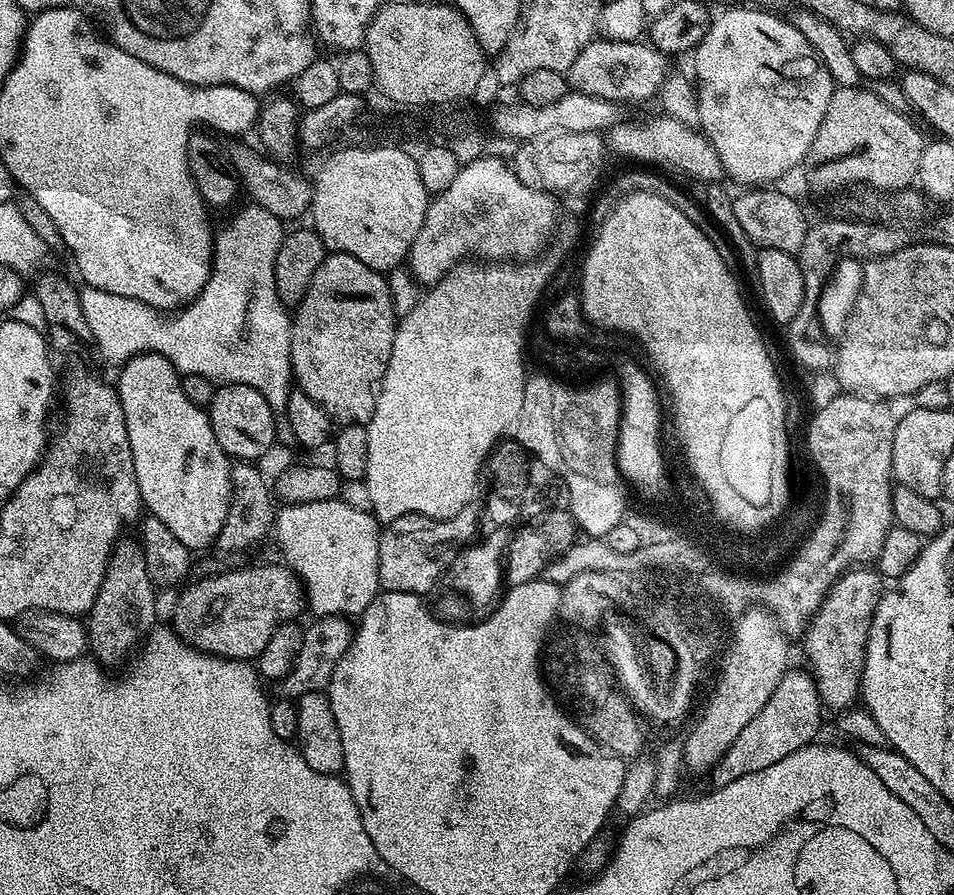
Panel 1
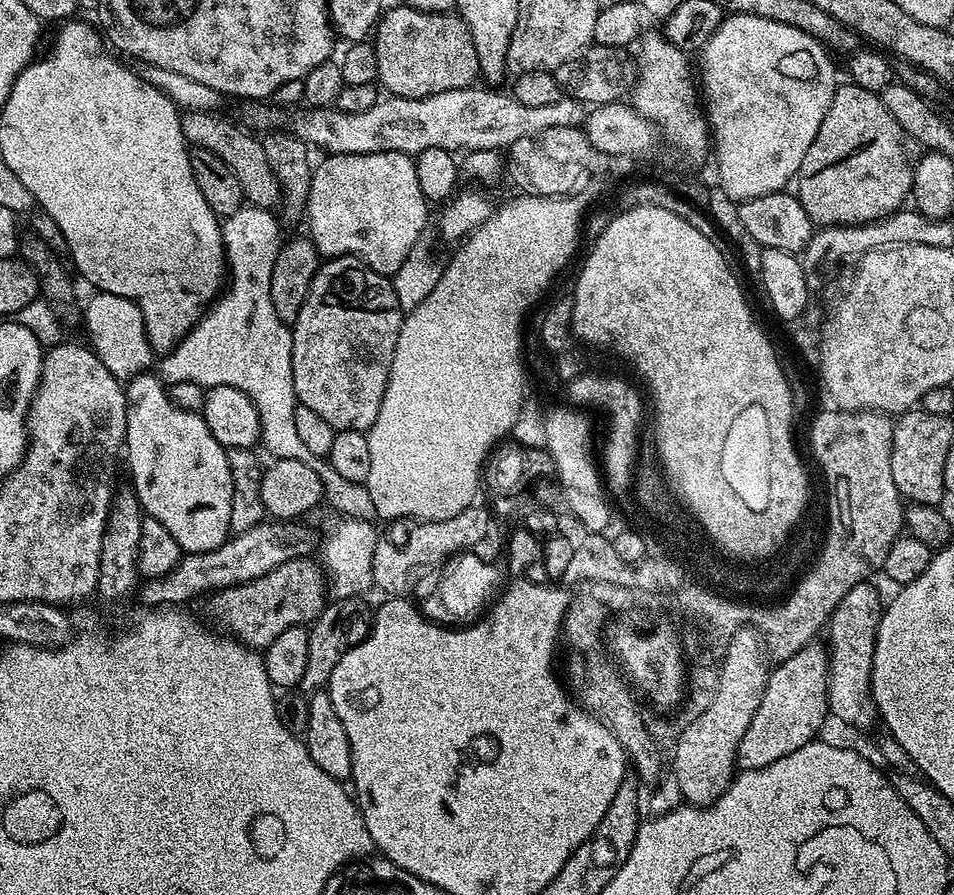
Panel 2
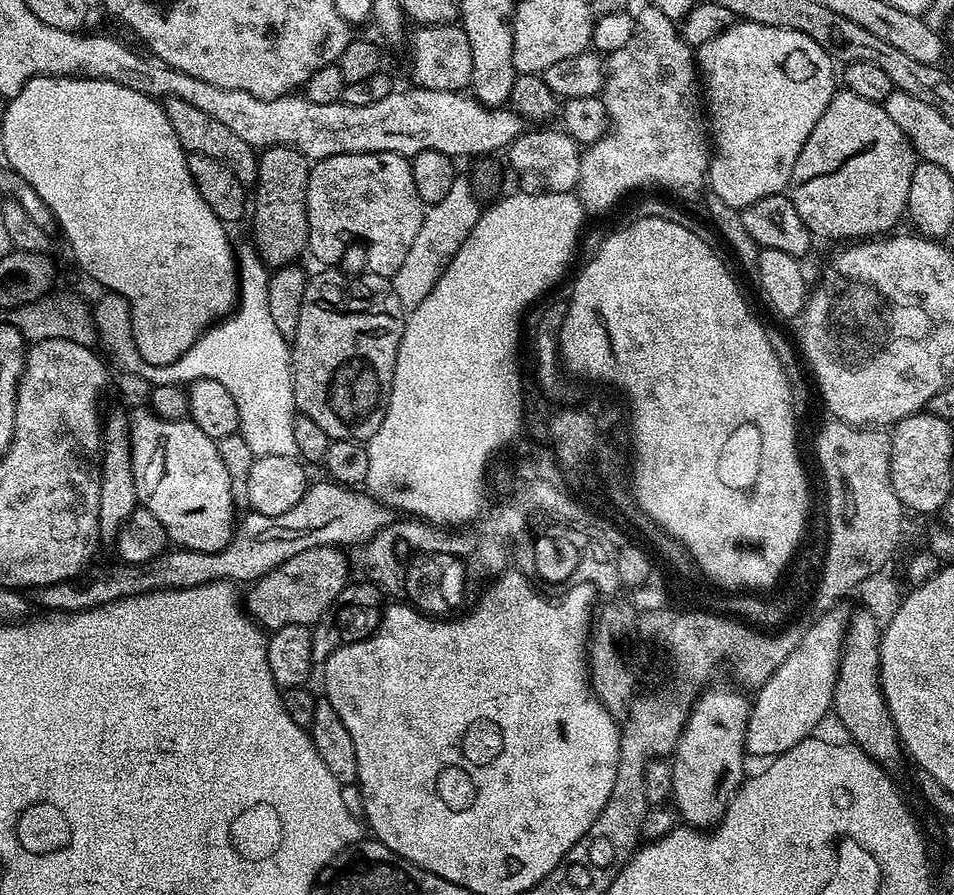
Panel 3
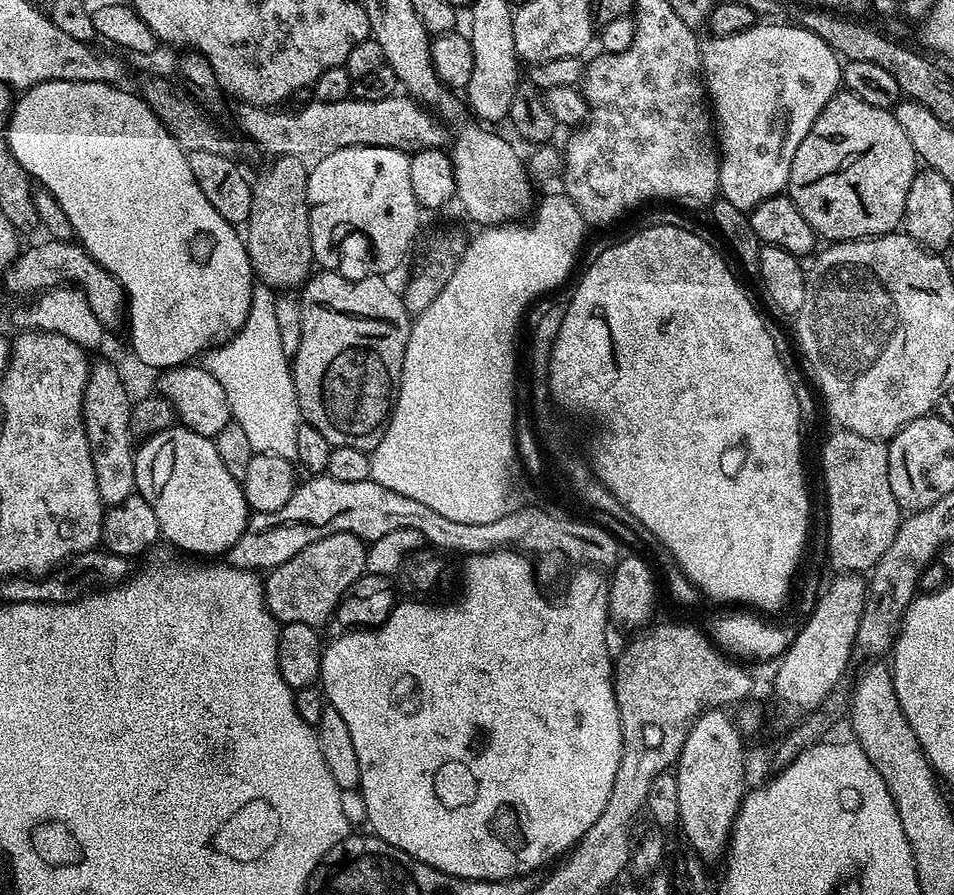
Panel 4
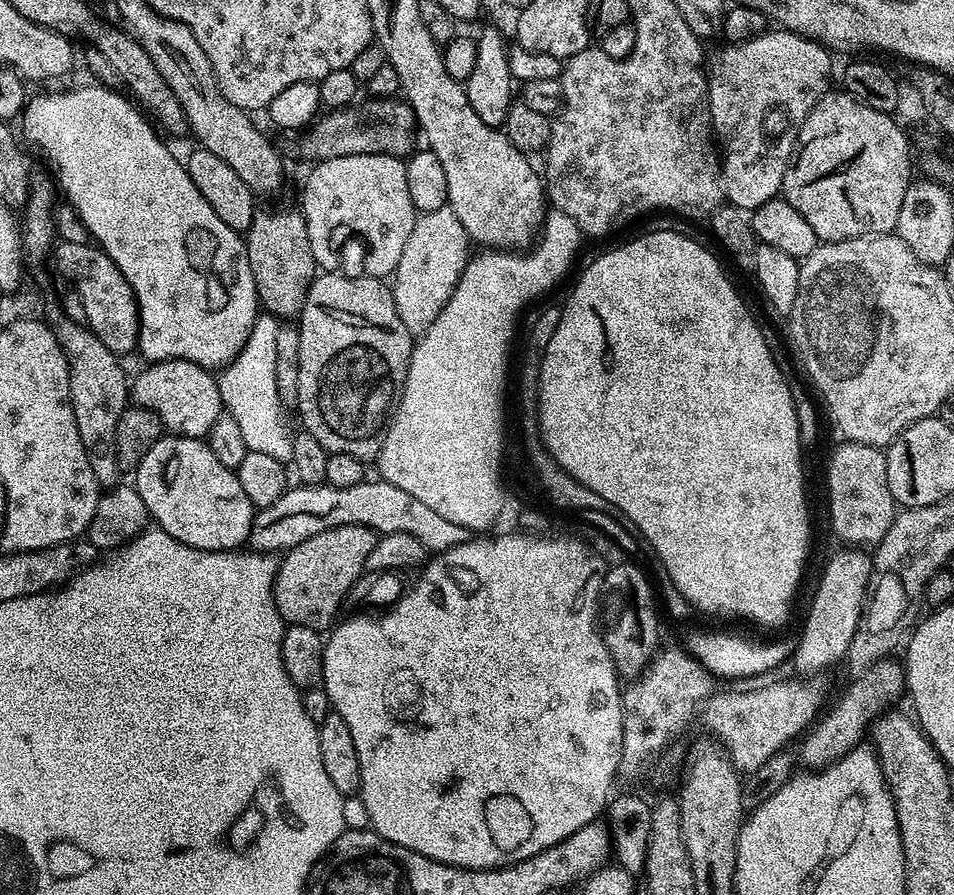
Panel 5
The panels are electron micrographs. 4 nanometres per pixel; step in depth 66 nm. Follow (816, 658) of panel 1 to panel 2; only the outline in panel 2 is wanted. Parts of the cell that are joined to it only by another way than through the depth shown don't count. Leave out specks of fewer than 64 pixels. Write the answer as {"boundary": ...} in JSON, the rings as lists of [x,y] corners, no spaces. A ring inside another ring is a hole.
{"boundary":[[[865,582],[854,586],[852,590],[833,610],[826,625],[826,651],[828,654],[828,710],[833,717],[837,716],[844,724],[853,724],[856,728],[868,728],[872,723],[877,723],[878,713],[876,704],[872,700],[872,667],[874,666],[874,646],[880,625],[880,615],[884,613],[885,605],[880,604],[880,592],[872,585]]]}

